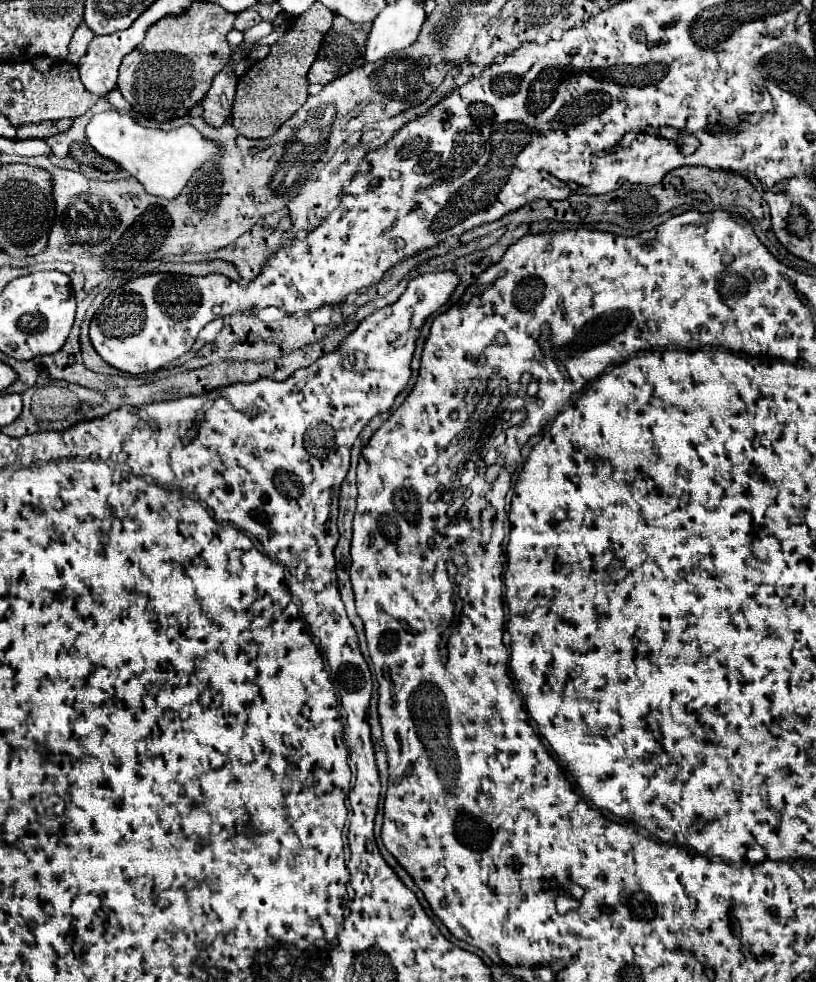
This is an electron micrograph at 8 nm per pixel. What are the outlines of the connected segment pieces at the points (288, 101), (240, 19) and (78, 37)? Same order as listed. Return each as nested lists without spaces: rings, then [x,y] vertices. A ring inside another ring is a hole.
[[[314,2],[306,14],[294,18],[288,32],[270,48],[270,54],[256,62],[236,86],[236,98],[232,104],[232,124],[246,138],[266,138],[274,134],[308,98],[306,74],[316,60],[320,42],[332,26],[334,14],[322,4]]]
[[[248,8],[248,10],[242,10],[240,14],[236,14],[234,28],[240,30],[240,32],[244,32],[244,30],[248,30],[248,28],[260,24],[260,22],[262,22],[262,18],[260,18],[260,14],[256,12],[256,8]]]
[[[84,22],[78,26],[78,30],[74,32],[72,36],[72,42],[70,42],[70,52],[68,52],[68,62],[72,64],[78,64],[78,60],[84,56],[90,40],[94,38],[94,32],[88,30],[88,26],[84,26]]]

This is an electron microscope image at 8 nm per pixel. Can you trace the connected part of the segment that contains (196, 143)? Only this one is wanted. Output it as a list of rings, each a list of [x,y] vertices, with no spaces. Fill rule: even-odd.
[[[118,110],[94,114],[86,126],[86,140],[100,156],[114,160],[126,172],[136,176],[148,194],[164,196],[170,200],[182,192],[198,168],[202,168],[208,160],[218,160],[218,152],[222,150],[218,142],[202,138],[194,126],[180,126],[170,132],[144,128],[136,124],[128,114],[120,114]]]

